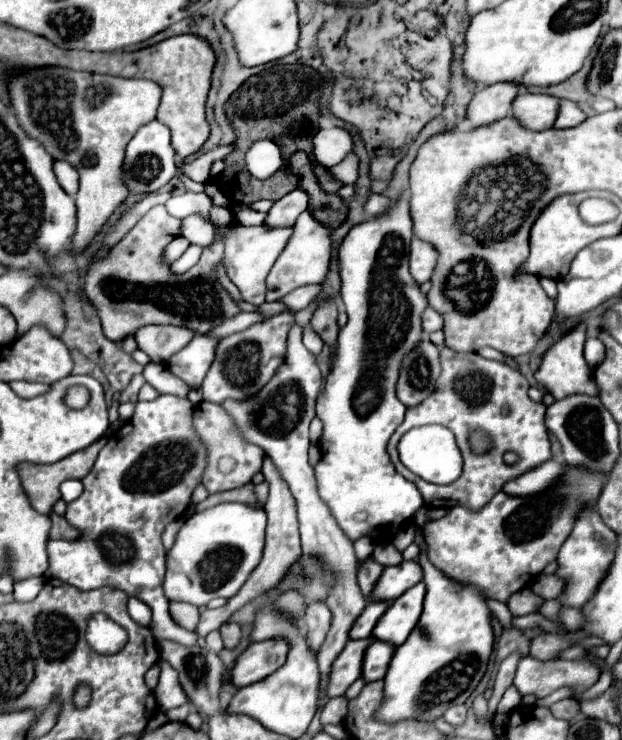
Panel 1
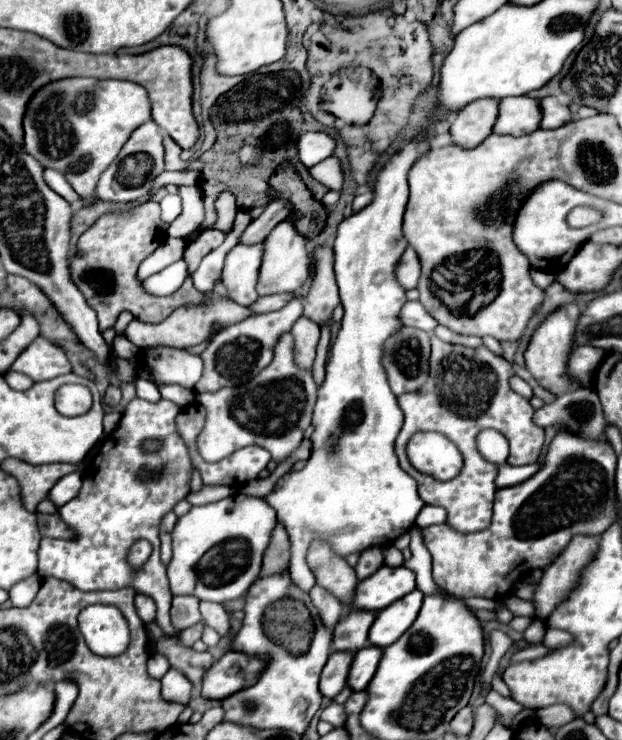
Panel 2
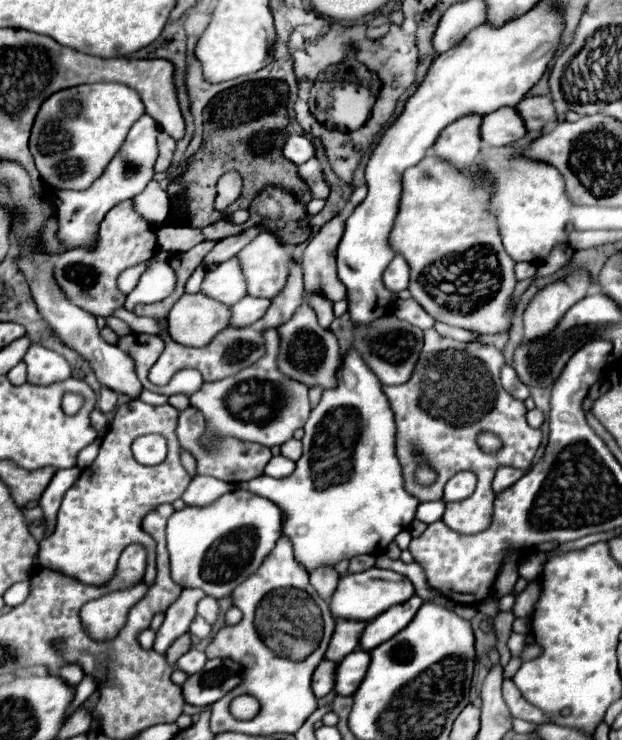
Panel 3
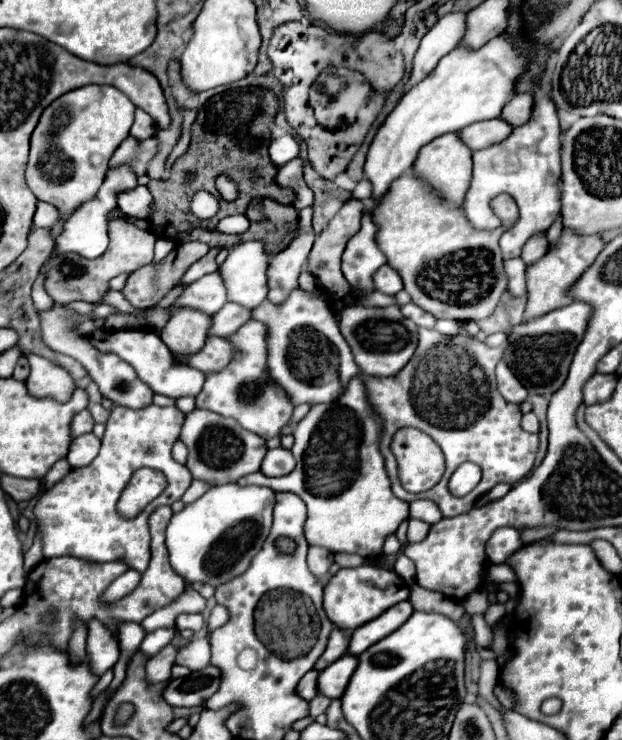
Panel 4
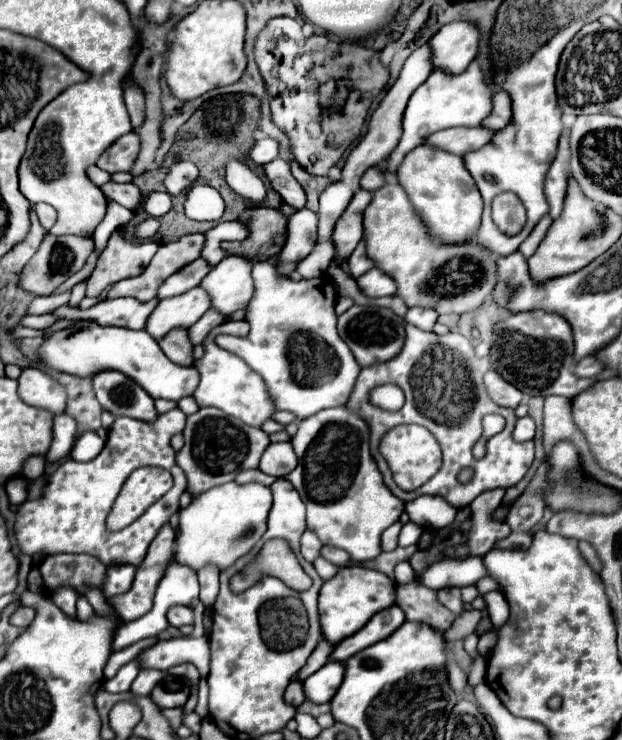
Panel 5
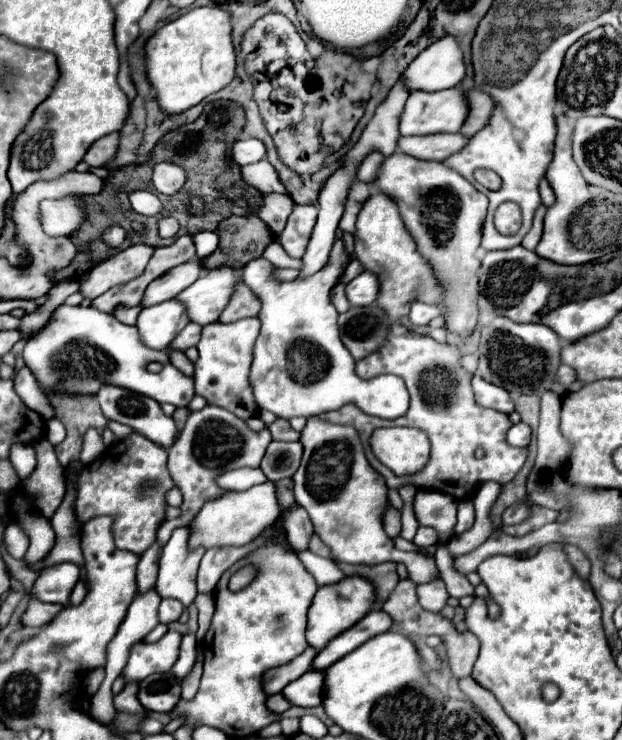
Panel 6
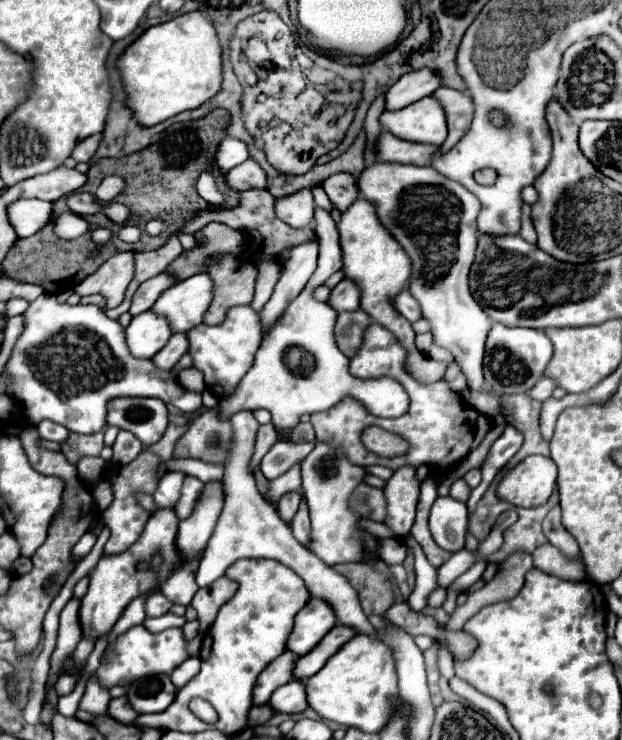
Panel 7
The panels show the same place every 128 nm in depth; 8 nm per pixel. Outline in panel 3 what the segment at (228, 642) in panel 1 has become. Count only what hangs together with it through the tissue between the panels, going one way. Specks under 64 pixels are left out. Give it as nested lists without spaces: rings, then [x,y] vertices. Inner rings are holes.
[[[210,598],[210,602],[198,602],[198,614],[208,620],[208,624],[214,624],[218,614],[220,614],[220,608],[218,608],[218,600],[216,598]]]

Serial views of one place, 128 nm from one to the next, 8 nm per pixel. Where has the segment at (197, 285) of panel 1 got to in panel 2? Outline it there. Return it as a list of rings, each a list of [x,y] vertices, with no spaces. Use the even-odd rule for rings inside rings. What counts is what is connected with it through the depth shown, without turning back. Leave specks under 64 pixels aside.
[[[144,202],[126,214],[106,214],[86,232],[86,256],[76,256],[70,272],[74,284],[84,294],[86,302],[98,314],[100,330],[108,330],[116,324],[118,314],[128,310],[136,320],[142,322],[160,322],[166,320],[176,308],[200,304],[202,292],[198,292],[188,276],[184,286],[178,288],[176,296],[152,296],[142,288],[136,272],[140,262],[152,254],[166,238],[168,224],[160,218],[160,204]]]

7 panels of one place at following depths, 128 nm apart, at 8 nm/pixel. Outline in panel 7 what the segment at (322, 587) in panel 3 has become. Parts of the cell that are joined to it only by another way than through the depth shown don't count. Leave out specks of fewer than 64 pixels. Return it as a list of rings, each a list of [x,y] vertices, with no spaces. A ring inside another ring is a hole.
[[[288,492],[282,496],[280,506],[278,506],[278,514],[286,524],[292,524],[292,516],[296,516],[296,508],[300,506],[302,496],[298,492]]]

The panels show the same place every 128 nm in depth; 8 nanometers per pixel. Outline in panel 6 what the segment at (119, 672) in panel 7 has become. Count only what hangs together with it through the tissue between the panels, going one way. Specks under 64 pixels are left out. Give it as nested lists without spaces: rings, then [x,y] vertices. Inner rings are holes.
[[[166,632],[158,642],[144,644],[138,642],[130,650],[130,660],[122,672],[126,682],[140,682],[150,674],[170,672],[174,662],[178,660],[182,634]]]

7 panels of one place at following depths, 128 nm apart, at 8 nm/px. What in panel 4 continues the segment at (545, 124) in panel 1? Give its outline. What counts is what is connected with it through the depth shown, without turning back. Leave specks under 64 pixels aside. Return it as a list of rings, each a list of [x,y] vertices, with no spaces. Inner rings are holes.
[[[492,118],[492,120],[470,124],[462,128],[458,134],[464,140],[464,144],[468,144],[470,150],[484,150],[502,142],[506,136],[512,134],[512,130],[514,128],[502,118]]]

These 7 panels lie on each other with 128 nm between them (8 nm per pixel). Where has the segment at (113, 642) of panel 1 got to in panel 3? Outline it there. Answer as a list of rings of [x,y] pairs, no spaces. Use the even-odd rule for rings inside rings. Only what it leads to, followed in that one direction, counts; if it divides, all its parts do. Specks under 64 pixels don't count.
[[[142,582],[120,592],[110,592],[98,600],[92,600],[82,606],[82,626],[92,640],[106,642],[118,636],[126,624],[128,610],[132,604],[142,600],[148,592],[148,586]]]

